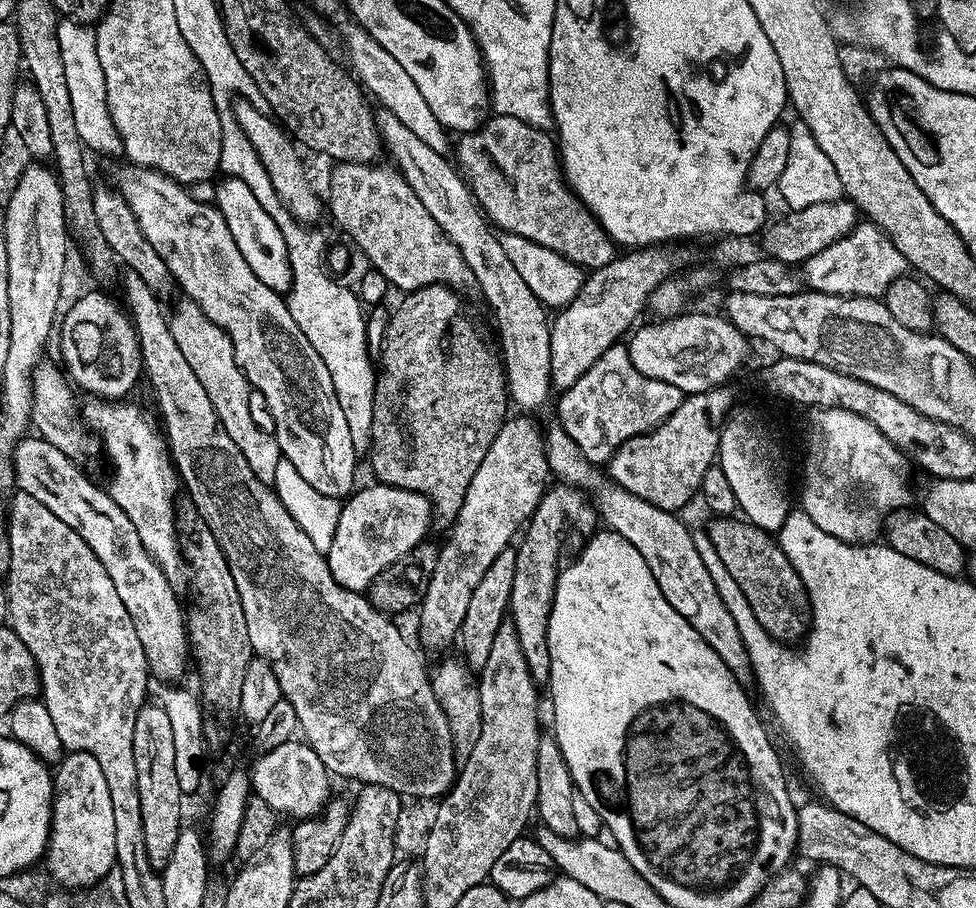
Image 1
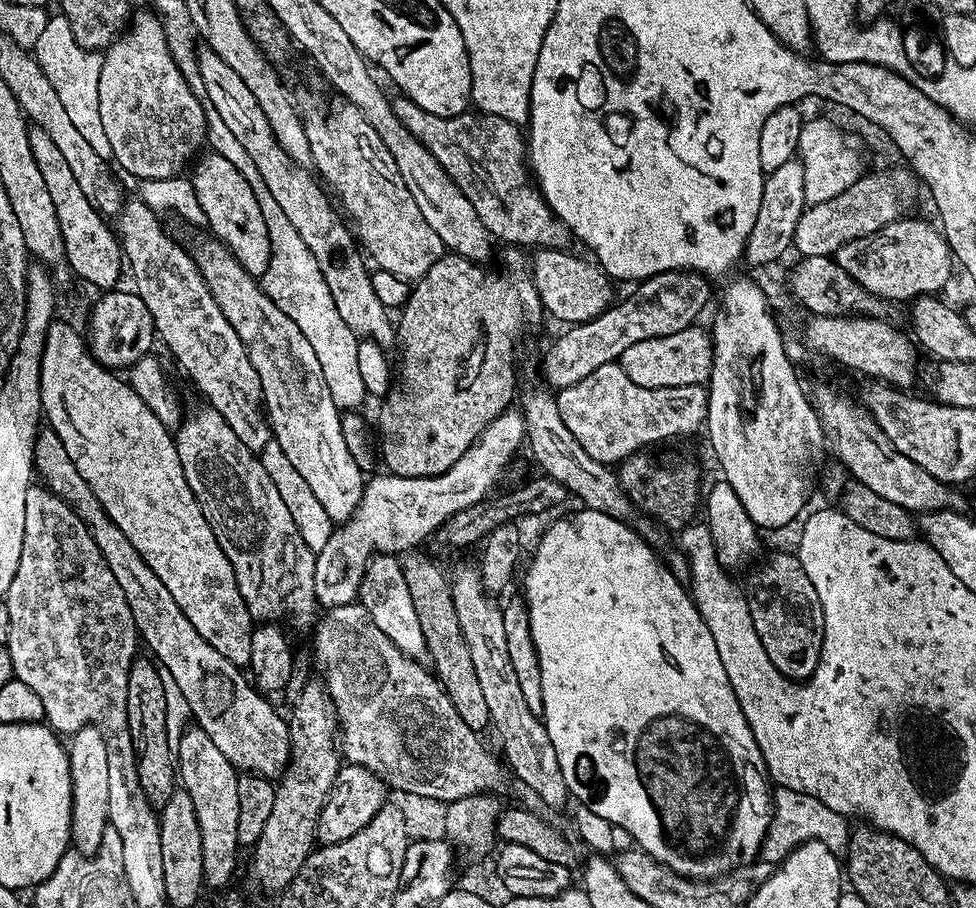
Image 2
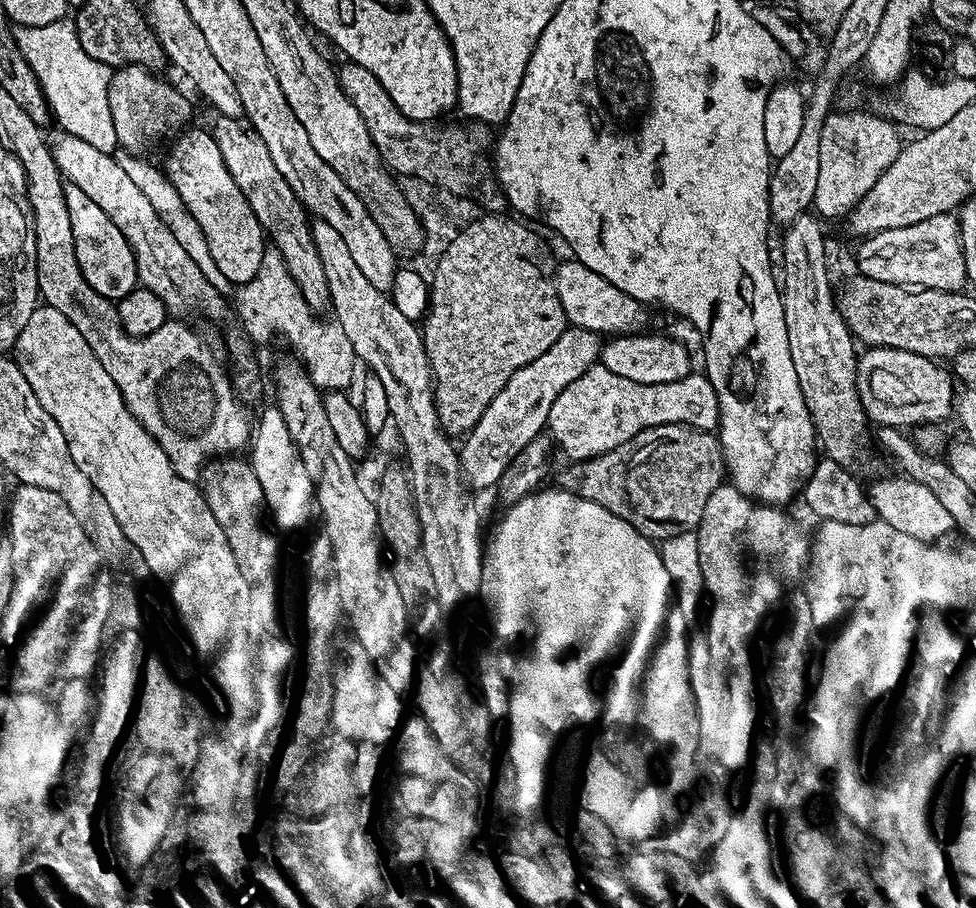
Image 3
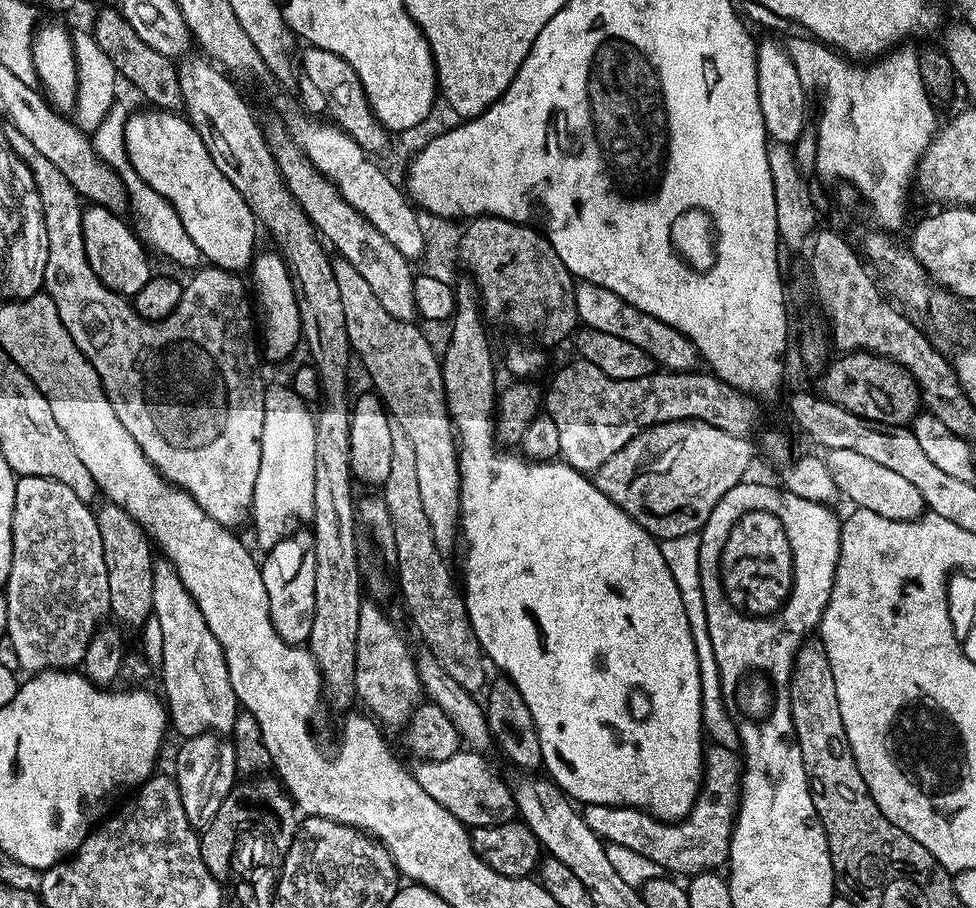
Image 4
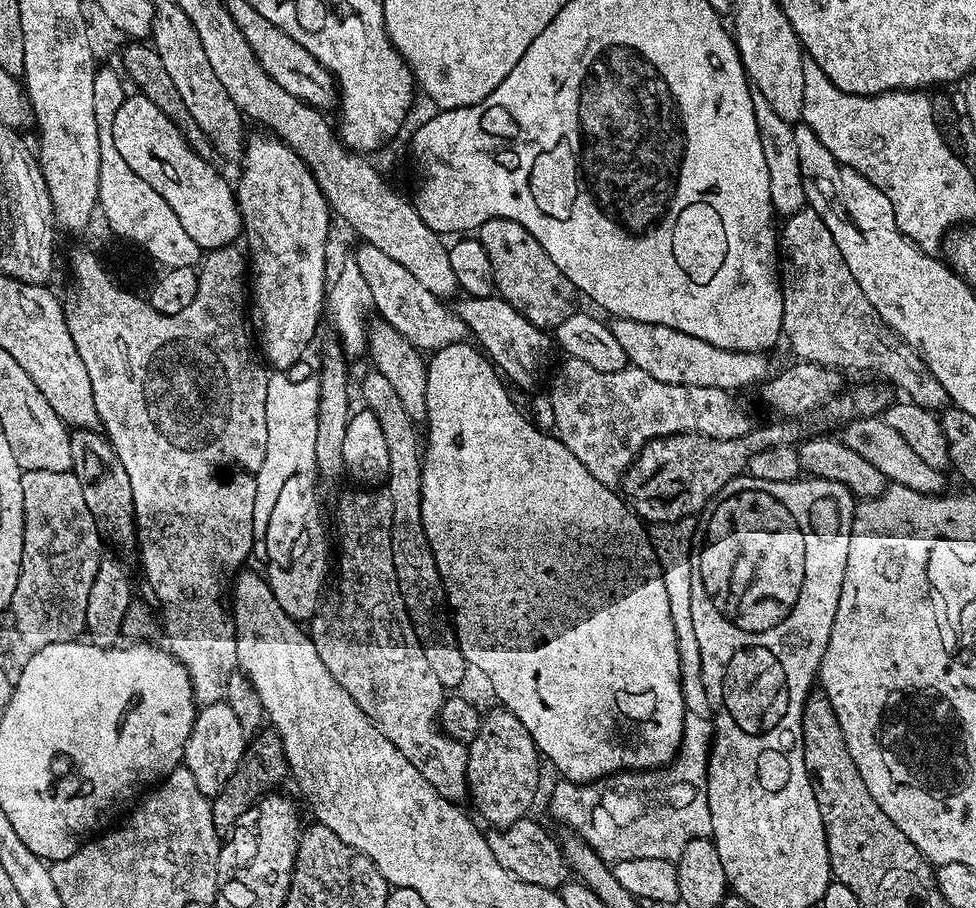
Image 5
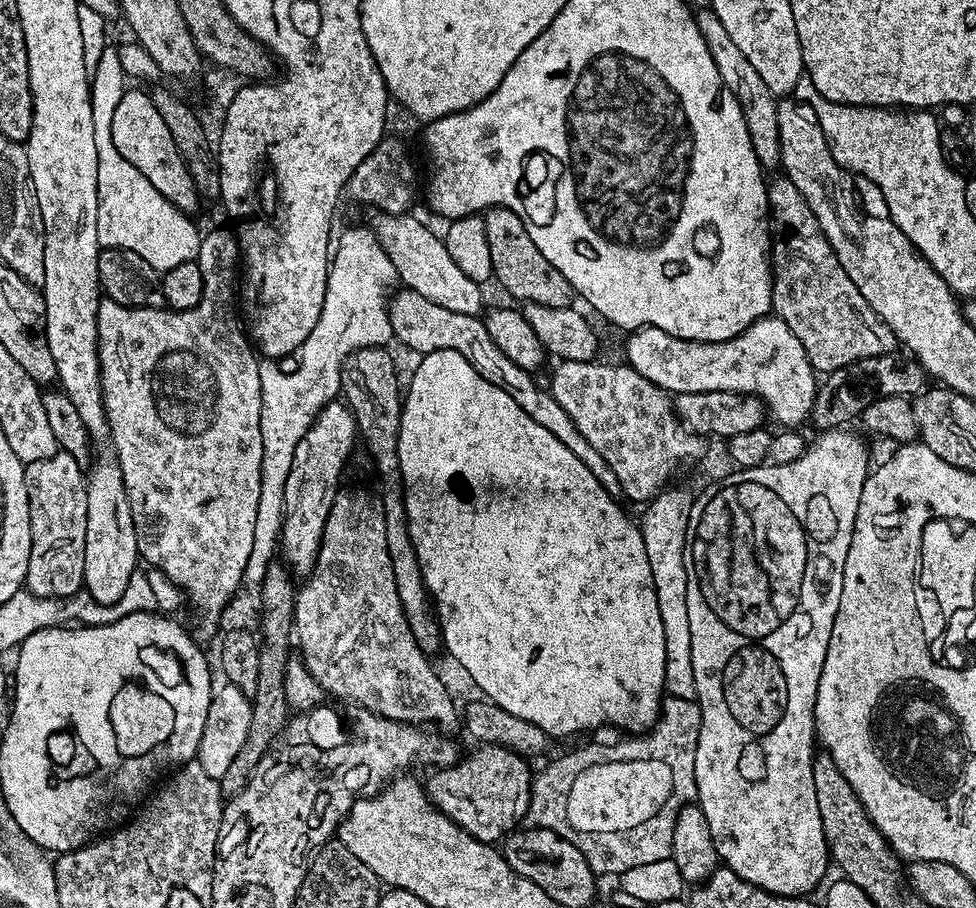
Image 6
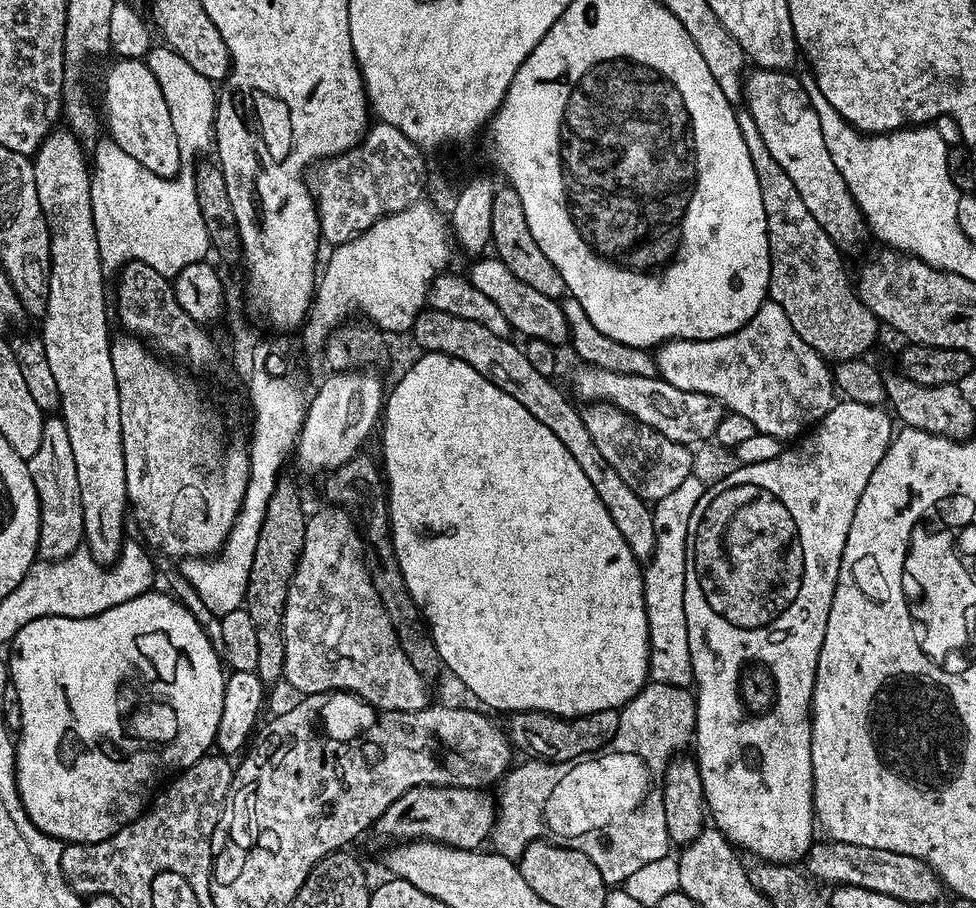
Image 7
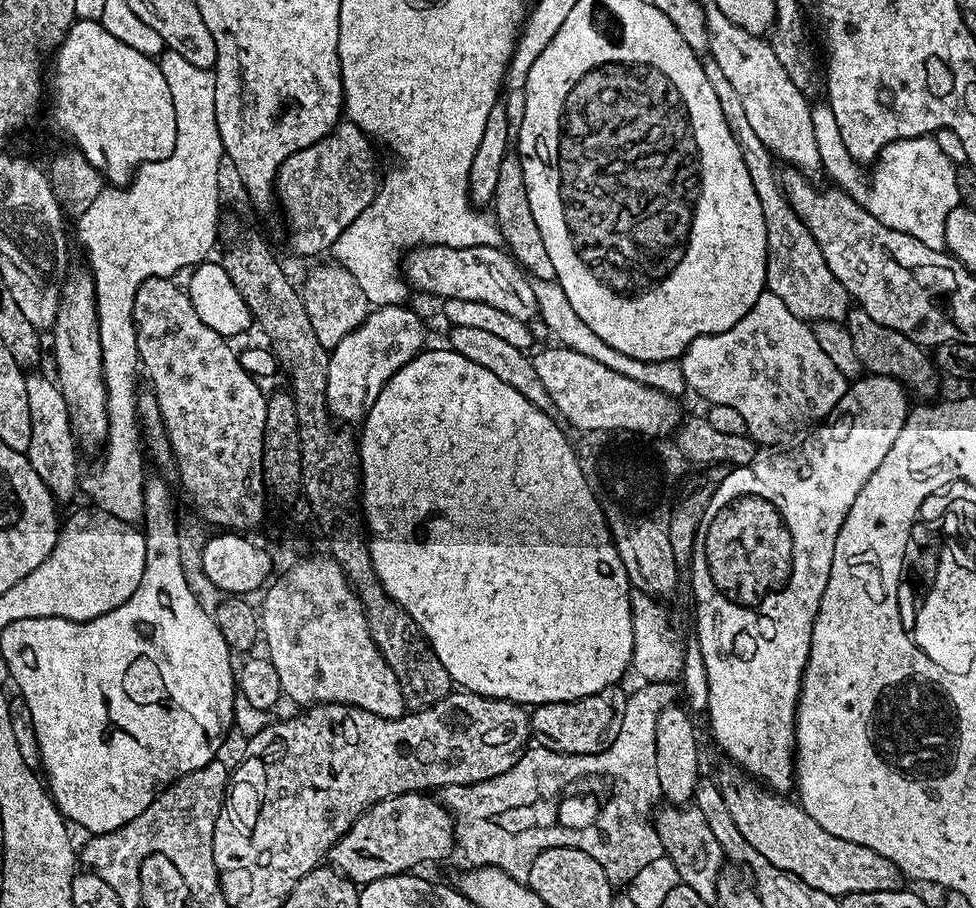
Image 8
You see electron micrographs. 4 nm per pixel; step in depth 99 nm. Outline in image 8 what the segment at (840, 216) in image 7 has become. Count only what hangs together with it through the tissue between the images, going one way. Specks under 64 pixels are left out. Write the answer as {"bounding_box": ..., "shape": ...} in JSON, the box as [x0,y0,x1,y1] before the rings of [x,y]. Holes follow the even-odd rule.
{"bounding_box":[704,7,821,174],"shape":[[[709,7],[704,17],[708,23],[710,60],[718,66],[718,70],[722,70],[730,85],[734,86],[735,93],[739,95],[739,101],[742,102],[747,121],[758,133],[758,138],[762,138],[762,142],[777,161],[785,160],[783,162],[785,165],[799,168],[805,174],[819,173],[821,167],[818,142],[814,139],[812,104],[809,97],[802,90],[798,90],[794,82],[790,82],[790,74],[782,70],[782,62],[778,62],[778,54],[774,54],[771,43],[761,36],[742,30],[742,26],[734,26],[734,22],[730,22],[730,18],[726,18],[726,14],[722,14],[722,10],[717,8]]]}

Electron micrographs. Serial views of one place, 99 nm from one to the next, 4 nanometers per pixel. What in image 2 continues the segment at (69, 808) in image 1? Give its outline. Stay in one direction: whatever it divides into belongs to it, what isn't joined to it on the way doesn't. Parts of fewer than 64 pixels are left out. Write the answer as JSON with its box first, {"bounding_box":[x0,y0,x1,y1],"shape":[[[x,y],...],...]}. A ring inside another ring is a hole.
{"bounding_box":[67,724,110,854],"shape":[[[93,724],[71,733],[67,741],[68,765],[72,779],[72,839],[71,843],[79,851],[91,854],[99,850],[108,823],[108,803],[110,802],[110,762],[106,762],[106,742]]]}

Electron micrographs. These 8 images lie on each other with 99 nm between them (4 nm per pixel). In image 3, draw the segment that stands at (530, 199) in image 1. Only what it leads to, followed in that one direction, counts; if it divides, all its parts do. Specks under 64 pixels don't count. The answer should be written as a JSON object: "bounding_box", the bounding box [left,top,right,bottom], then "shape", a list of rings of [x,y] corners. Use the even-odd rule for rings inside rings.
{"bounding_box":[338,62,506,213],"shape":[[[344,62],[344,65],[339,65],[338,79],[346,98],[350,98],[358,108],[358,114],[362,114],[362,122],[366,122],[366,130],[370,130],[370,138],[389,172],[397,177],[417,176],[456,196],[468,197],[476,201],[485,213],[505,211],[506,201],[490,155],[494,148],[494,132],[489,125],[479,122],[440,124],[444,122],[406,118],[402,110],[394,106],[390,94],[386,94],[382,82],[378,82],[366,66]]]}

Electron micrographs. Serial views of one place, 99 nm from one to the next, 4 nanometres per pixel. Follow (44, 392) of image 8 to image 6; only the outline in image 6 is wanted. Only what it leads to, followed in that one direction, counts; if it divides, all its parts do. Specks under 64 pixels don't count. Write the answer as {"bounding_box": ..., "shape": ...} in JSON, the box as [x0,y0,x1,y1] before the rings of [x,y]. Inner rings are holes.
{"bounding_box":[24,450,86,598],"shape":[[[58,450],[42,462],[24,465],[28,505],[30,506],[30,562],[24,583],[27,591],[36,596],[63,598],[75,596],[84,588],[84,563],[86,562],[86,483],[85,469],[63,450]]]}

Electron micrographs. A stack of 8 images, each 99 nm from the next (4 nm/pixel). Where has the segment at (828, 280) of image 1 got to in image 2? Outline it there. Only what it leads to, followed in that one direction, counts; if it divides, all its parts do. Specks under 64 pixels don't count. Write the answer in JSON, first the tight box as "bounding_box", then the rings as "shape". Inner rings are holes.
{"bounding_box":[834,218,954,302],"shape":[[[901,218],[895,220],[893,224],[887,224],[874,236],[863,236],[854,242],[846,242],[846,246],[839,248],[834,257],[838,266],[842,266],[842,270],[854,282],[858,282],[870,294],[880,296],[889,302],[895,302],[895,300],[911,302],[918,296],[943,293],[943,288],[947,286],[948,279],[952,276],[952,264],[954,268],[954,257],[943,231],[935,223],[932,225],[924,220],[908,219]]]}

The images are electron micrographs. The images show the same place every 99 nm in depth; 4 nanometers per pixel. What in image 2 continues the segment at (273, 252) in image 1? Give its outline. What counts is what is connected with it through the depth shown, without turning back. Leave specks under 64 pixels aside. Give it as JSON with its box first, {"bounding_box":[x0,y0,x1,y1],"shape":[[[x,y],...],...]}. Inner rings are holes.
{"bounding_box":[190,151,271,278],"shape":[[[209,151],[207,155],[201,155],[195,161],[196,169],[190,172],[207,227],[212,227],[211,235],[232,251],[234,259],[250,275],[260,278],[270,265],[271,254],[265,214],[260,209],[254,190],[250,190],[250,182],[246,182],[246,178],[242,178],[242,174],[234,170],[234,165],[226,162],[226,158],[222,158],[217,152]]]}

